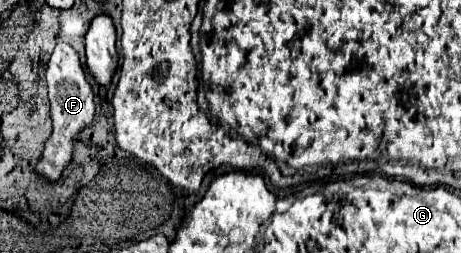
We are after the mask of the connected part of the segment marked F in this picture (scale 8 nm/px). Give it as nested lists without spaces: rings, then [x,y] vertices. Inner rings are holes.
[[[64,41],[56,43],[56,49],[50,57],[48,71],[46,71],[46,81],[48,81],[48,99],[50,99],[50,113],[54,121],[54,131],[50,139],[44,145],[44,153],[36,169],[50,179],[58,179],[66,167],[66,163],[72,157],[72,139],[82,131],[86,125],[92,123],[94,119],[94,93],[92,85],[86,79],[86,73],[80,63],[80,55],[76,49]]]

